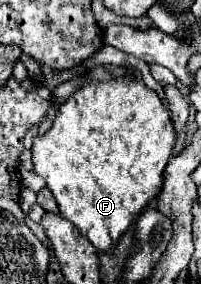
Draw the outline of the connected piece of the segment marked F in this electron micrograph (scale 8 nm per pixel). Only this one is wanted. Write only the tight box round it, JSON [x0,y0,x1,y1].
[33,79,175,251]

